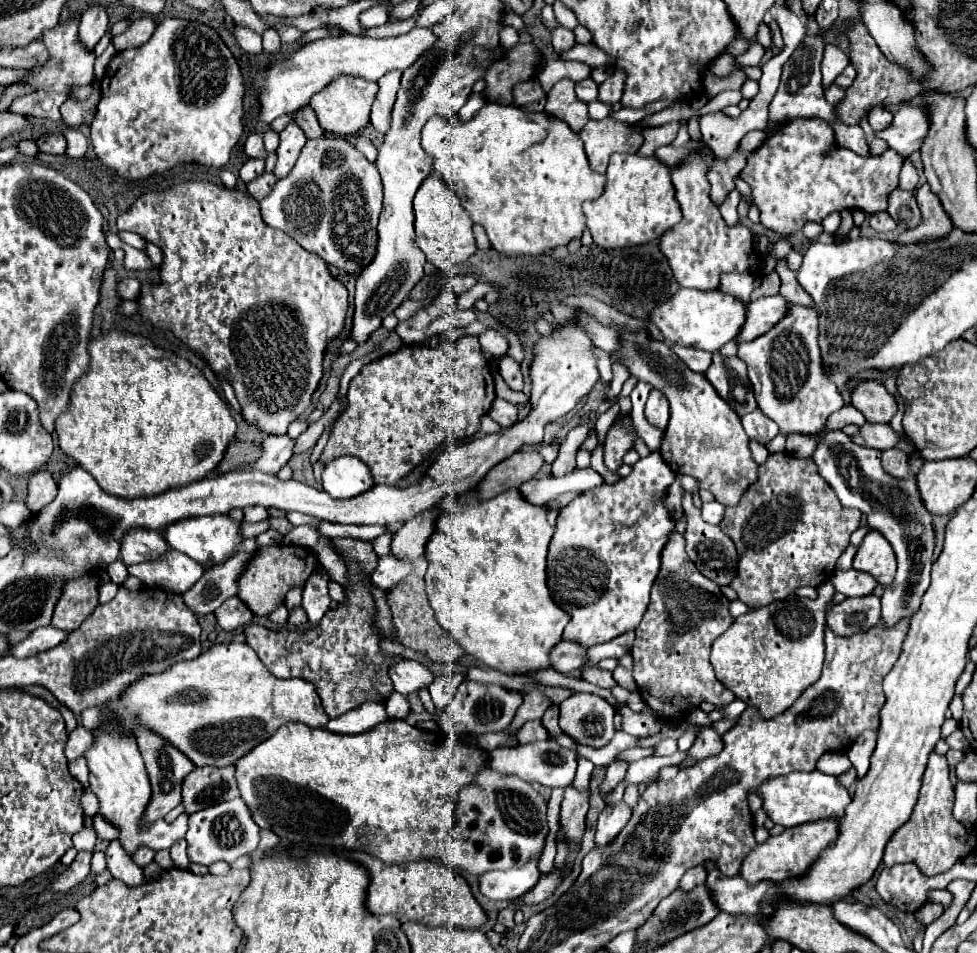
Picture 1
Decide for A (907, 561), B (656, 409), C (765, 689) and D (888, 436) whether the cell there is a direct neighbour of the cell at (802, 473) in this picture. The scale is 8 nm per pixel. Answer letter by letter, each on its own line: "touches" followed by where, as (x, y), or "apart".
A: touches (833, 489)
B: apart
C: touches (770, 603)
D: apart

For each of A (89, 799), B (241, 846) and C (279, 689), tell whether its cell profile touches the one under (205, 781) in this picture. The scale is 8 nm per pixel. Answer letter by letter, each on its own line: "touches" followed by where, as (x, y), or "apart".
A: apart
B: touches (214, 803)
C: touches (214, 766)

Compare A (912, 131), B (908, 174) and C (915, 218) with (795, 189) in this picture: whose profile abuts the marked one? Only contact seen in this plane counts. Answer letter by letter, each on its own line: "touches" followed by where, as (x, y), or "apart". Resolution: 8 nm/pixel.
A: touches (897, 152)
B: touches (899, 172)
C: touches (889, 198)

